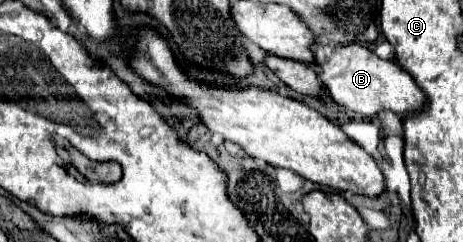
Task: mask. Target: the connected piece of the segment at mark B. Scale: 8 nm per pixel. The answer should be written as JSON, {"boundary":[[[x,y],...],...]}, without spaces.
{"boundary":[[[313,43],[311,51],[315,57],[313,65],[319,81],[323,83],[331,99],[341,107],[347,107],[365,117],[373,117],[381,109],[405,115],[409,113],[409,109],[421,109],[421,105],[425,103],[421,89],[417,89],[415,81],[403,69],[399,69],[389,59],[377,57],[371,49],[359,43],[347,43],[347,45]]]}

